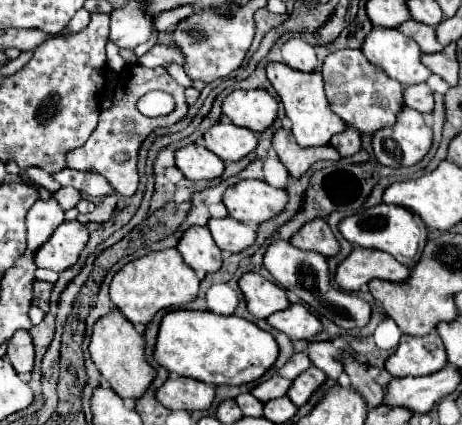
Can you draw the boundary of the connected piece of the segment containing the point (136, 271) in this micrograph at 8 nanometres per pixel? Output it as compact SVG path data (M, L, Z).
M175 250L151 252L135 262L123 266L111 282L113 306L135 326L147 326L159 310L177 310L183 304L195 300L199 294L199 278L183 262L183 256Z

